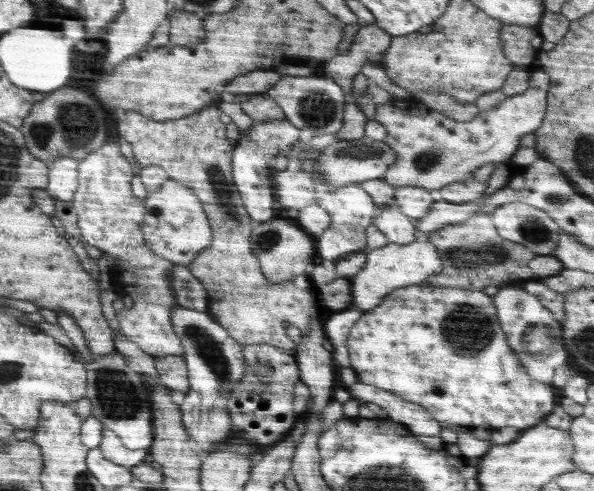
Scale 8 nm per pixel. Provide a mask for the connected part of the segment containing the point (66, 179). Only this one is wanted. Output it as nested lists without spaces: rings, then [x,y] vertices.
[[[58,157],[48,167],[48,184],[43,190],[53,199],[72,201],[78,186],[78,161],[71,157]]]

